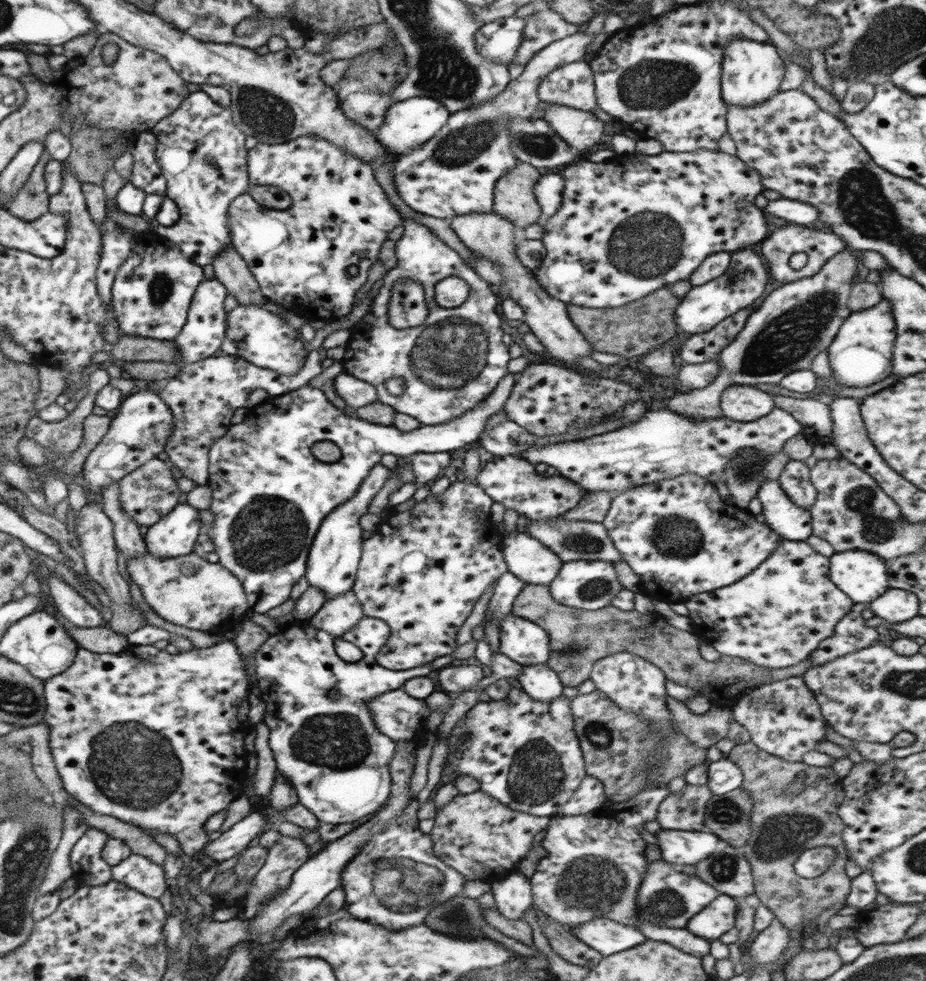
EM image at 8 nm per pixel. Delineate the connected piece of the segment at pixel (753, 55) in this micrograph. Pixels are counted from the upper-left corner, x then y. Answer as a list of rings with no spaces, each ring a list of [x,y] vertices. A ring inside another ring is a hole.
[[[736,37],[725,48],[721,72],[721,98],[728,104],[752,106],[779,93],[787,61],[781,51],[770,43]]]

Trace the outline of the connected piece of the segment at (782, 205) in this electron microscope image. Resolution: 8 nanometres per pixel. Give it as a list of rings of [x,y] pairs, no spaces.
[[[782,197],[769,201],[766,212],[770,212],[778,218],[784,218],[789,223],[807,226],[816,224],[820,216],[820,209],[814,208],[808,203]]]

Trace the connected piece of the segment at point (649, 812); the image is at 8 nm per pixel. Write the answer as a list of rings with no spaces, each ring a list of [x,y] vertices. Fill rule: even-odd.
[[[645,786],[634,798],[614,803],[604,801],[598,809],[594,809],[586,814],[576,816],[560,816],[557,819],[550,818],[547,824],[545,837],[542,839],[542,847],[548,856],[540,858],[535,872],[531,877],[531,893],[533,904],[547,914],[552,920],[568,926],[579,926],[583,922],[595,918],[609,918],[614,922],[620,922],[626,926],[631,926],[636,930],[642,931],[645,937],[650,940],[660,940],[667,942],[678,950],[701,958],[710,952],[710,941],[696,936],[686,927],[673,929],[660,926],[648,921],[641,921],[639,910],[637,909],[637,896],[640,883],[644,878],[648,860],[644,851],[646,841],[642,839],[640,831],[645,829],[646,822],[657,817],[660,803],[668,797],[667,786]]]

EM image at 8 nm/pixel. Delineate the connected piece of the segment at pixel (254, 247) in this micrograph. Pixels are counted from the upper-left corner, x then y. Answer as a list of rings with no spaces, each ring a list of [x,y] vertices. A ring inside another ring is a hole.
[[[300,136],[291,140],[290,142],[282,142],[280,144],[258,143],[254,148],[248,151],[248,176],[249,186],[276,186],[290,195],[292,202],[286,209],[271,209],[263,207],[258,204],[256,200],[252,199],[248,193],[243,193],[236,197],[228,209],[228,220],[230,230],[230,238],[232,238],[232,246],[240,254],[240,257],[248,264],[249,270],[252,272],[256,283],[260,287],[261,294],[265,297],[266,301],[282,306],[284,310],[295,313],[301,316],[305,322],[312,322],[316,320],[332,322],[351,314],[352,307],[354,307],[354,300],[358,290],[362,288],[367,280],[371,266],[380,262],[379,254],[383,243],[388,240],[388,234],[398,225],[402,225],[401,214],[398,214],[396,208],[384,193],[380,184],[374,177],[374,168],[371,162],[360,160],[355,154],[348,154],[346,150],[342,150],[339,146],[313,136]],[[348,269],[354,269],[354,276],[349,274]]]

